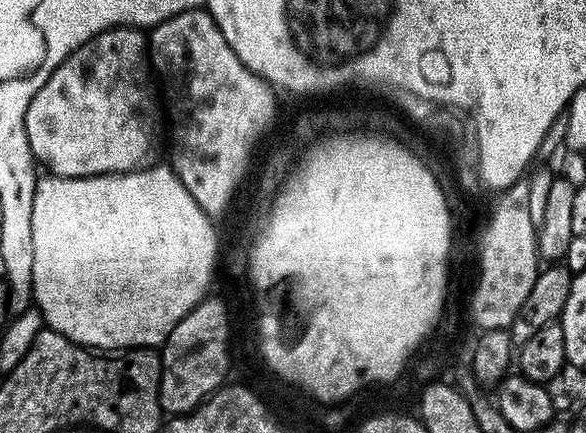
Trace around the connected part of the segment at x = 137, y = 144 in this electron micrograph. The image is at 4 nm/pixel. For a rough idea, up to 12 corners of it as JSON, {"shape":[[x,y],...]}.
{"shape":[[104,30],[25,117],[49,174],[158,165],[147,38]]}

